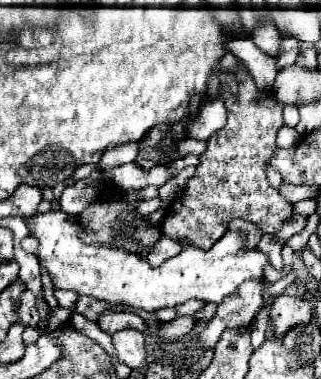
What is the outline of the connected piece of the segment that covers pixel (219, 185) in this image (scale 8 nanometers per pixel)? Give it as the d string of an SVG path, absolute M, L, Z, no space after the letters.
M239 69L239 71L235 71L235 77L239 79L241 95L239 95L239 101L235 101L235 99L231 99L231 95L227 95L227 105L229 105L227 125L223 129L215 131L207 139L207 149L199 157L195 175L185 183L181 197L172 202L169 212L161 224L161 231L165 235L169 235L173 239L187 237L191 241L191 245L199 247L199 249L211 249L211 245L227 231L229 221L235 217L247 219L247 221L259 225L265 233L275 235L293 213L293 203L289 203L279 193L279 189L269 185L269 179L265 173L267 163L273 159L273 155L277 151L275 139L277 139L277 131L283 127L283 105L277 103L271 93L257 89L257 85L253 83L251 75L247 75L247 71Z

